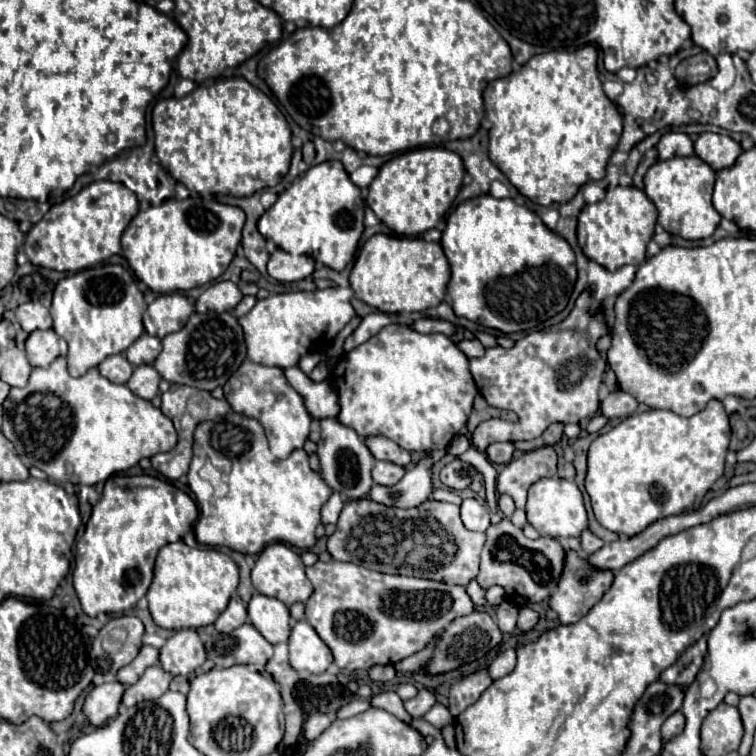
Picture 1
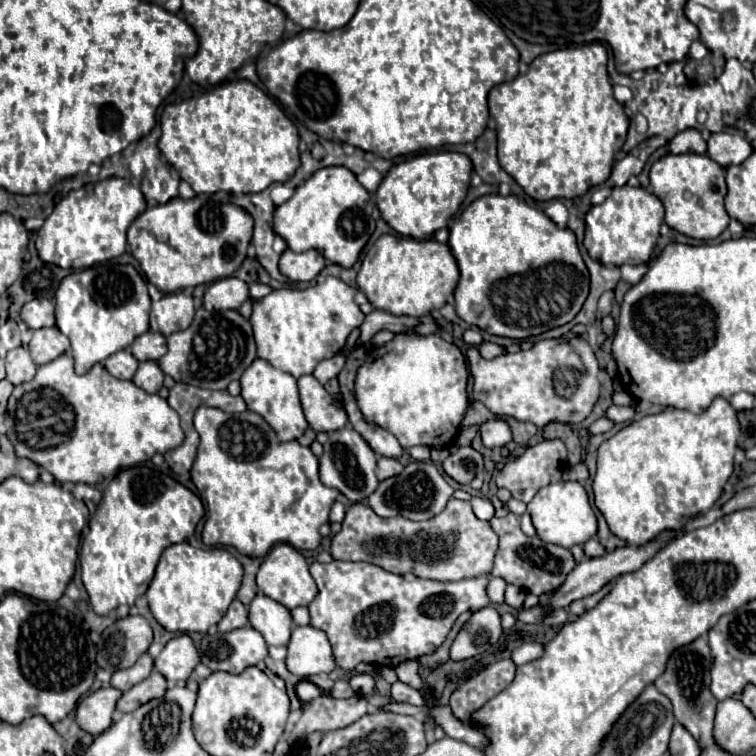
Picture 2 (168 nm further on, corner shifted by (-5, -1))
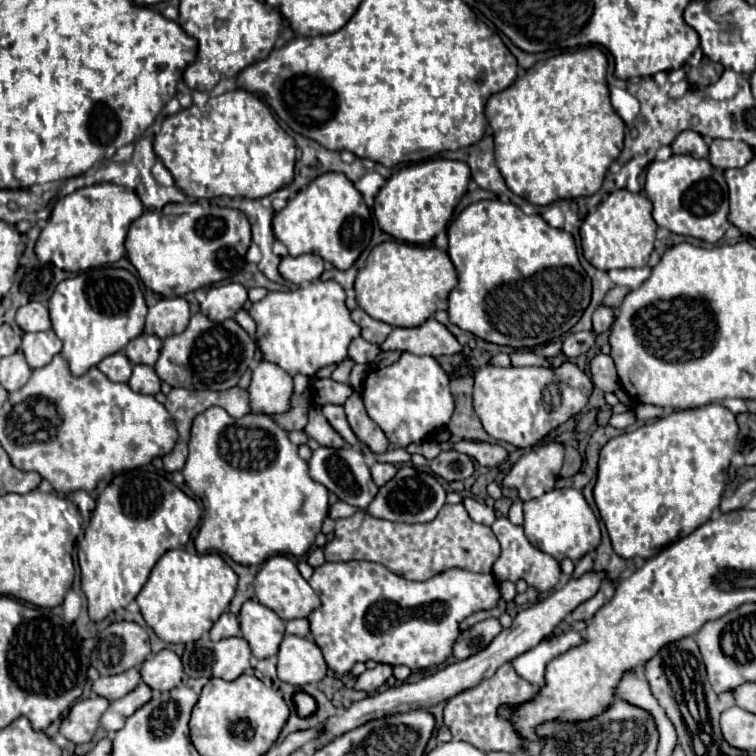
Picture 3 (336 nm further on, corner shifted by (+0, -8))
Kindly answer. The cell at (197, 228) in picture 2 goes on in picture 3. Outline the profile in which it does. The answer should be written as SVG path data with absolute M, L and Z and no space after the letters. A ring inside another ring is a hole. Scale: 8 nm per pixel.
M199 202L167 204L161 210L143 212L143 216L131 224L125 240L127 258L137 268L139 278L147 288L161 294L163 298L183 296L187 292L195 292L199 288L207 288L211 284L229 280L245 264L245 252L249 244L251 244L251 226L247 216L243 216L243 212L233 208L201 206Z

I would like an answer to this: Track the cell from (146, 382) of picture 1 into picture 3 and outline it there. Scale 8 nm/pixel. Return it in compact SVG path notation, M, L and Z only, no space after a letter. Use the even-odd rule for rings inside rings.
M137 364L133 366L133 374L129 378L129 388L133 392L139 392L139 394L149 394L149 396L155 396L159 392L159 376L155 374L153 366L145 366L145 364Z

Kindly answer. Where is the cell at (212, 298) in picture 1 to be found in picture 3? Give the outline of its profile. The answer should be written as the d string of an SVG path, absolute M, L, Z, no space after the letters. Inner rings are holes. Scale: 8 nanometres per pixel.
M229 282L211 286L205 294L205 300L201 302L201 312L215 322L223 322L227 318L233 318L235 312L245 304L247 290L241 284Z

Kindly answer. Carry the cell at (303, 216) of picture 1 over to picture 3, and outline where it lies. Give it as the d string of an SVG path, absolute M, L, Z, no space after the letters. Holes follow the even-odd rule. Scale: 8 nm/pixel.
M327 172L297 192L289 204L273 216L273 232L287 246L291 256L317 254L339 270L347 270L367 248L373 234L371 212L363 196L345 174Z

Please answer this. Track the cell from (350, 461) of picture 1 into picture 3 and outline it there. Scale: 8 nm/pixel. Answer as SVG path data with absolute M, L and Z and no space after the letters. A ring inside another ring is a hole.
M319 446L309 460L309 476L315 482L323 484L329 492L337 494L339 500L343 500L359 510L365 510L379 490L371 478L369 466L365 464L363 452L359 452L359 448L355 448L355 446L343 446L343 448Z

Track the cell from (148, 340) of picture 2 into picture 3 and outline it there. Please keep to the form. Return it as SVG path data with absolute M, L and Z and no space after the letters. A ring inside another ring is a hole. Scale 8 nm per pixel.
M141 334L135 340L131 340L125 348L125 356L133 362L133 364L147 364L153 366L161 354L161 338L157 336L147 336Z

